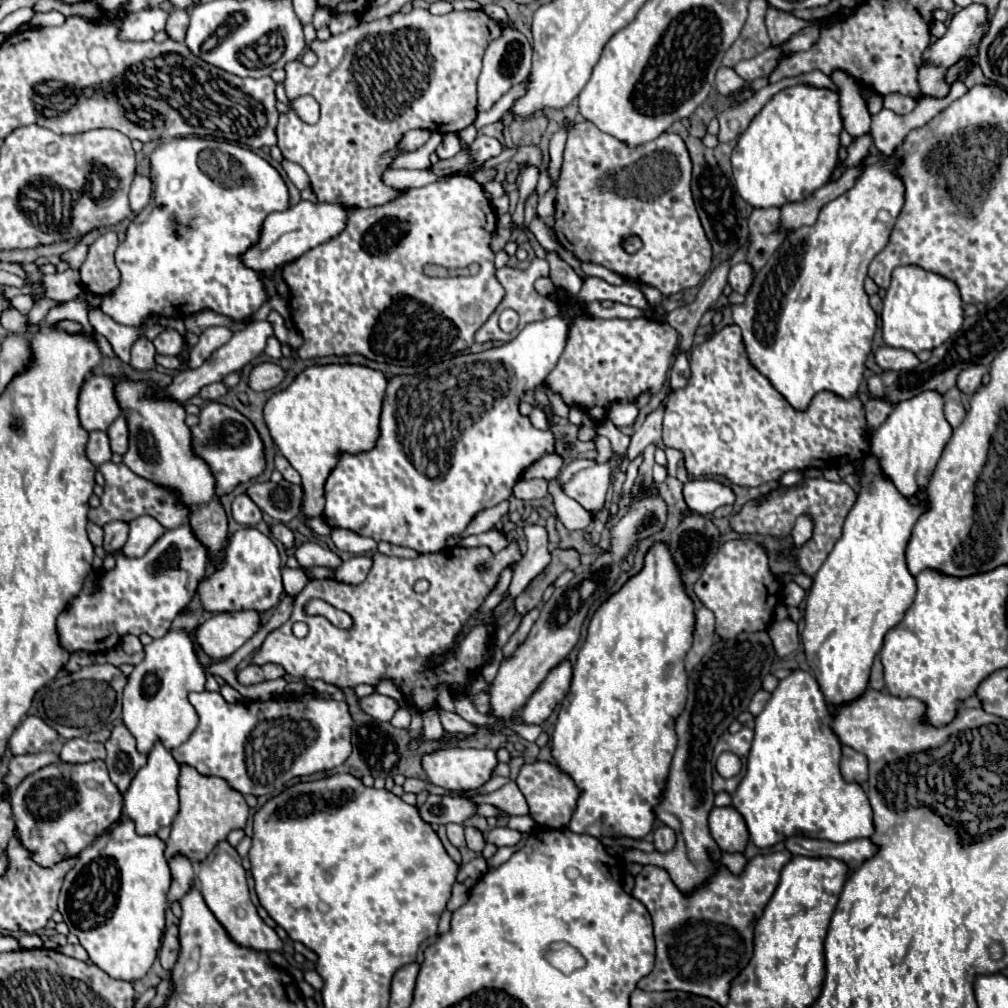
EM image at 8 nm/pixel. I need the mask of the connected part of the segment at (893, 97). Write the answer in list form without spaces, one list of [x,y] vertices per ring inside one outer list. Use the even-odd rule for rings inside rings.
[[[888,94],[884,96],[884,108],[896,112],[896,114],[908,114],[916,106],[916,98],[902,96],[902,94]]]

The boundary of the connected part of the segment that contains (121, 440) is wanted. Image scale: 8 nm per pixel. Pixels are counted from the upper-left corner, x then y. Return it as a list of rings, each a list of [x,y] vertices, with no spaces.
[[[118,416],[110,428],[108,428],[108,436],[110,436],[110,448],[116,454],[124,454],[128,450],[128,422],[124,416]]]

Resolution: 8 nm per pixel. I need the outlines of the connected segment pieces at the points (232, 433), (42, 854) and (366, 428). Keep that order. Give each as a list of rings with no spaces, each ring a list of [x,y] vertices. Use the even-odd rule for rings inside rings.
[[[208,402],[200,410],[200,422],[192,428],[192,440],[194,440],[196,454],[208,462],[216,478],[218,496],[228,494],[236,484],[246,484],[248,480],[258,478],[266,468],[264,444],[254,424],[246,416],[242,416],[238,410],[226,404]]]
[[[102,760],[86,764],[58,762],[28,774],[12,792],[12,820],[20,844],[40,862],[54,866],[64,858],[78,856],[100,834],[118,822],[124,808],[124,796],[108,776]],[[52,786],[52,788],[46,788]]]
[[[314,366],[304,370],[294,384],[274,394],[264,408],[264,420],[280,454],[302,476],[304,514],[324,514],[324,482],[336,468],[340,454],[372,450],[380,436],[380,410],[386,378],[364,366]]]

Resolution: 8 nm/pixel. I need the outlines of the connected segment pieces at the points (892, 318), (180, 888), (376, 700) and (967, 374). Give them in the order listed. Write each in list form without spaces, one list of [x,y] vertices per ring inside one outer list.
[[[900,266],[892,274],[892,284],[886,290],[882,310],[882,336],[892,348],[912,350],[934,350],[946,342],[964,322],[964,304],[958,286],[940,274],[932,274],[920,266]]]
[[[184,856],[172,858],[170,870],[172,870],[172,886],[168,892],[168,904],[174,904],[174,902],[180,902],[190,892],[196,874],[194,874],[192,862]]]
[[[370,694],[366,698],[360,698],[358,704],[368,716],[372,716],[376,720],[390,720],[394,716],[396,708],[406,706],[404,700],[394,700],[394,698],[380,696],[380,694]]]
[[[970,366],[968,370],[962,370],[960,374],[958,374],[958,380],[956,380],[956,386],[958,386],[958,390],[960,392],[964,392],[964,394],[974,394],[978,388],[980,388],[980,380],[982,380],[982,376],[986,374],[988,370],[984,368],[984,366]]]

